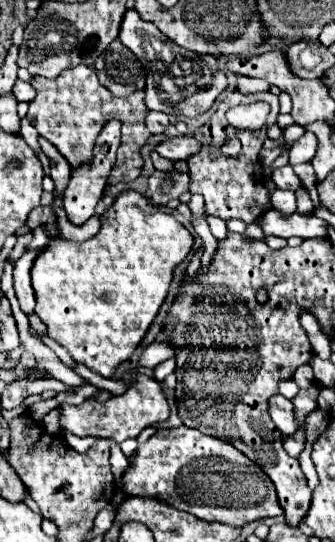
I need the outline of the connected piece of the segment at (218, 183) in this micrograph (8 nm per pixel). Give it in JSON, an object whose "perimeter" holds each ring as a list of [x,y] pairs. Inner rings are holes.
{"perimeter":[[[234,89],[230,93],[230,97],[226,99],[226,103],[230,107],[240,105],[240,103],[254,103],[254,101],[266,101],[270,103],[270,113],[268,113],[268,123],[258,129],[258,131],[248,131],[248,129],[238,129],[232,127],[226,119],[220,119],[216,123],[206,123],[202,127],[196,127],[196,131],[192,133],[192,137],[196,137],[202,147],[196,155],[188,157],[188,169],[190,169],[190,193],[200,193],[206,199],[206,213],[220,217],[220,219],[242,219],[246,223],[252,223],[260,213],[270,209],[270,199],[268,199],[268,191],[266,191],[266,181],[264,181],[264,171],[262,165],[258,161],[258,153],[266,141],[266,127],[276,123],[278,117],[278,95],[264,91],[264,93],[240,93],[240,89]],[[230,137],[238,137],[242,141],[242,151],[238,157],[222,157],[218,153],[218,147],[224,143],[224,139]]]}

